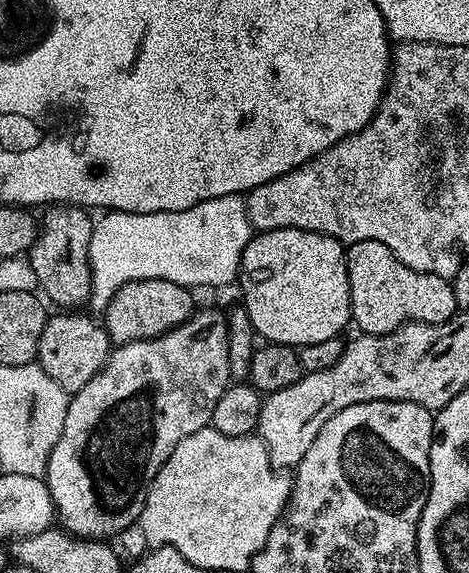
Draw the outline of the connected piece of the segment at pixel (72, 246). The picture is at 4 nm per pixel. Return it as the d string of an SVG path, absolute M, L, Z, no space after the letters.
M52 205L44 213L42 230L37 234L30 252L39 290L60 306L57 308L79 308L76 307L79 303L87 304L92 297L92 270L88 264L88 246L94 226L93 216L88 216L91 214L85 208L71 205Z

